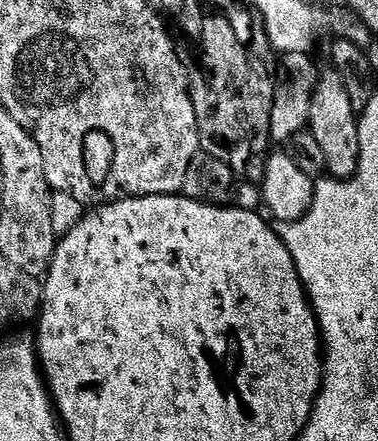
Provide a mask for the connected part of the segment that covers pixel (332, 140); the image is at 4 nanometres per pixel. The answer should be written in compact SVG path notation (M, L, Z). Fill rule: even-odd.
M327 68L327 71L318 75L315 83L313 100L309 108L309 131L325 156L326 173L333 178L344 180L353 178L359 167L359 120L357 111L349 100L349 94L345 92L345 84L341 76L334 68Z

